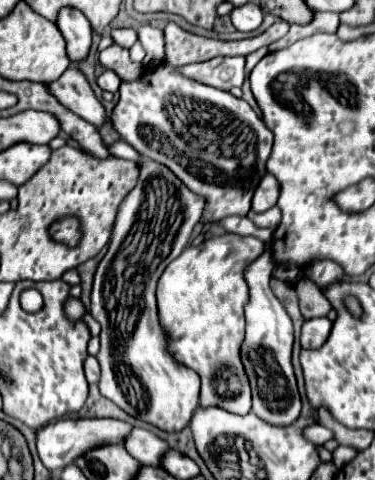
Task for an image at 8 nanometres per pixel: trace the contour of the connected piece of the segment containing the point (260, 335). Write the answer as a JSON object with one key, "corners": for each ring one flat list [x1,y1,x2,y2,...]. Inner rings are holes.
{"corners":[[263,252,245,272,251,298,245,306,247,318,247,334,241,344,241,362,251,382,253,392,253,414,261,420,275,424,275,426,289,426,299,418,301,412,301,398,295,384,295,374,291,366,291,348,293,348,293,322,277,300,277,296,269,288,271,272,275,260,269,252]]}

